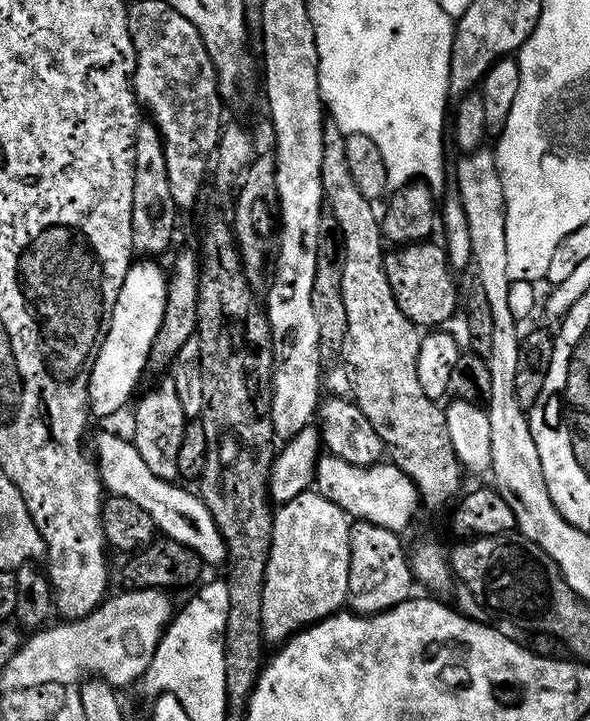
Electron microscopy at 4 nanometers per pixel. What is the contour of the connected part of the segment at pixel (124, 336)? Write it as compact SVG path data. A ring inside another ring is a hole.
M156 262L133 263L126 274L122 290L116 299L112 318L107 325L104 339L90 365L88 406L93 417L112 416L128 404L136 392L136 383L149 367L152 347L162 330L167 310L169 277L164 276Z

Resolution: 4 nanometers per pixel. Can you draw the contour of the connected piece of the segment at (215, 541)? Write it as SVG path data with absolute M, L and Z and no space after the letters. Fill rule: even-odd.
M112 432L102 433L96 440L94 461L100 470L103 491L113 496L130 498L130 502L142 506L142 510L146 510L146 514L154 518L157 529L169 541L188 547L208 566L220 563L223 565L229 559L227 544L214 522L214 516L199 495L195 491L187 492L184 488L175 488L178 487L175 483L156 477L139 456L131 439L123 440Z

